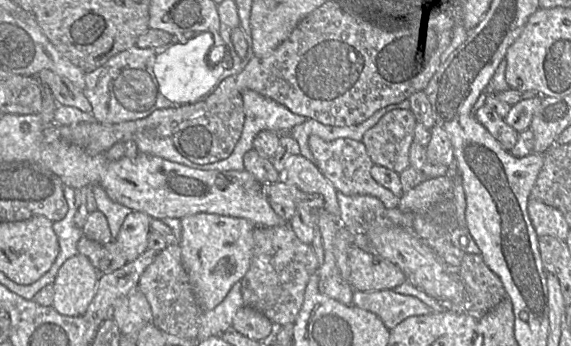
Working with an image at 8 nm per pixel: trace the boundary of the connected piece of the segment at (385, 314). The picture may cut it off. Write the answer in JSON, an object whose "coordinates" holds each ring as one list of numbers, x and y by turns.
{"coordinates":[[394,289,354,291,353,304,376,314,389,330,409,317,432,312,431,308,418,298,397,293]]}

